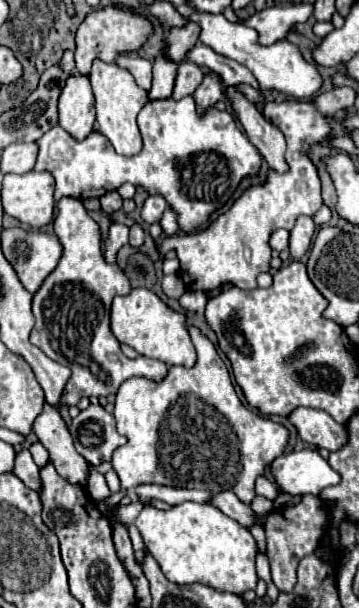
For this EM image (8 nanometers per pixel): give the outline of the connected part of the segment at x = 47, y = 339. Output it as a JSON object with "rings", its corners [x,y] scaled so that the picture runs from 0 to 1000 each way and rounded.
{"rings":[[[164,327],[159,331],[159,354],[153,354],[153,387],[164,390],[175,403],[175,423],[164,426],[159,439],[131,452],[120,469],[103,475],[92,485],[92,518],[97,518],[97,538],[86,544],[86,564],[103,567],[131,587],[148,594],[187,600],[198,607],[192,630],[181,633],[175,660],[187,666],[214,666],[226,653],[281,653],[320,646],[331,633],[359,623],[359,620],[404,620],[432,630],[448,630],[460,623],[471,604],[454,594],[415,590],[387,584],[382,590],[359,590],[337,581],[331,564],[320,551],[309,548],[304,538],[304,512],[309,512],[309,495],[320,485],[359,485],[365,469],[354,452],[326,433],[298,433],[281,406],[281,377],[276,370],[248,357],[242,344],[231,340],[226,327]]]}

